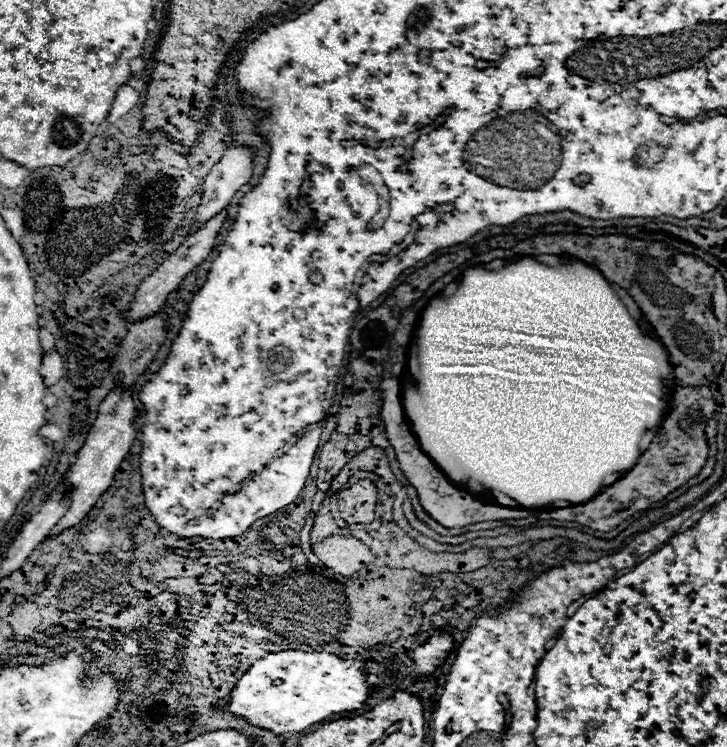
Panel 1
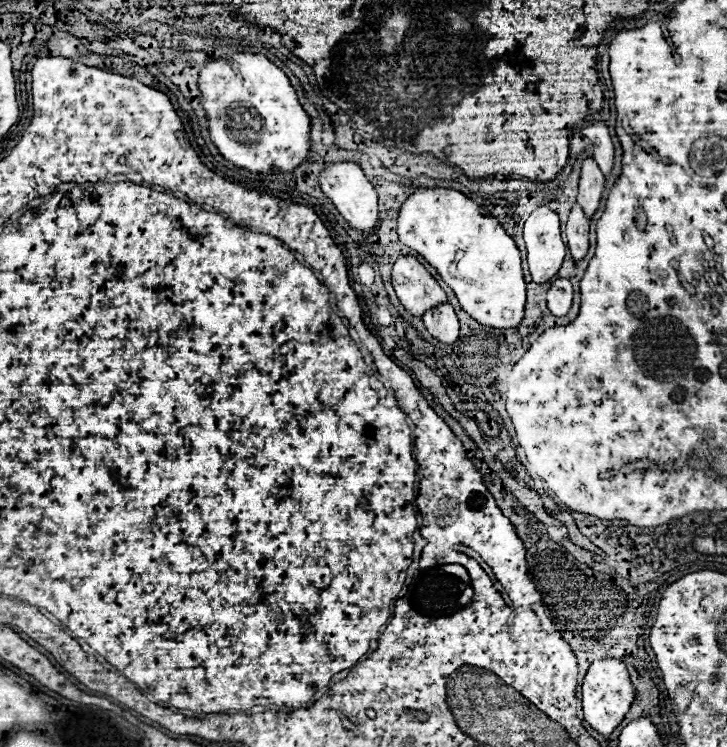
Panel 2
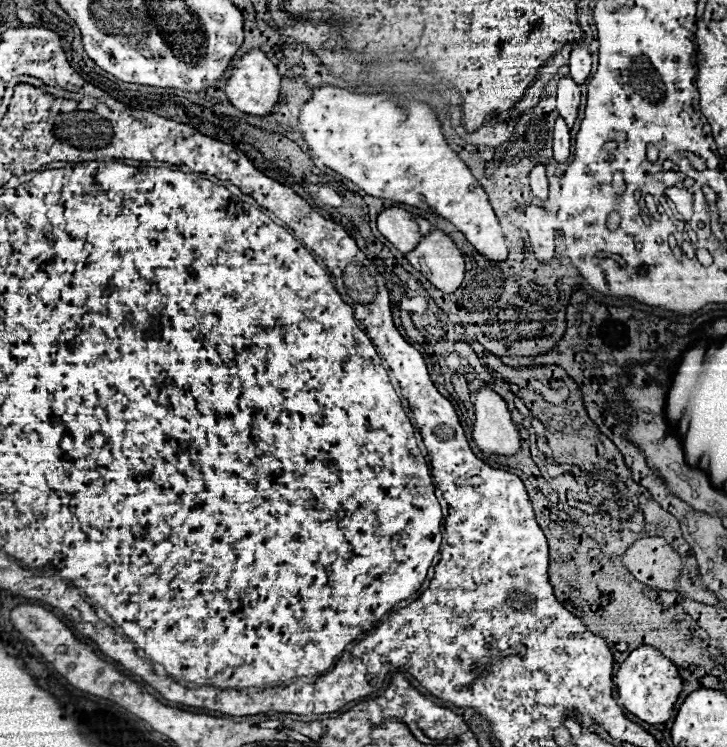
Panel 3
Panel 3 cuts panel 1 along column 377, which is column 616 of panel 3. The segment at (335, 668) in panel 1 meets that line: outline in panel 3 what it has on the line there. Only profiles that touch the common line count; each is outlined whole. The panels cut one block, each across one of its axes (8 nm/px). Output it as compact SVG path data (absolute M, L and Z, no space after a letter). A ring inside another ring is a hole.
M640 646L632 650L630 656L624 662L620 662L618 672L612 680L618 688L620 704L648 724L664 724L666 720L670 720L674 702L678 700L678 694L682 690L682 678L674 662L650 646Z

